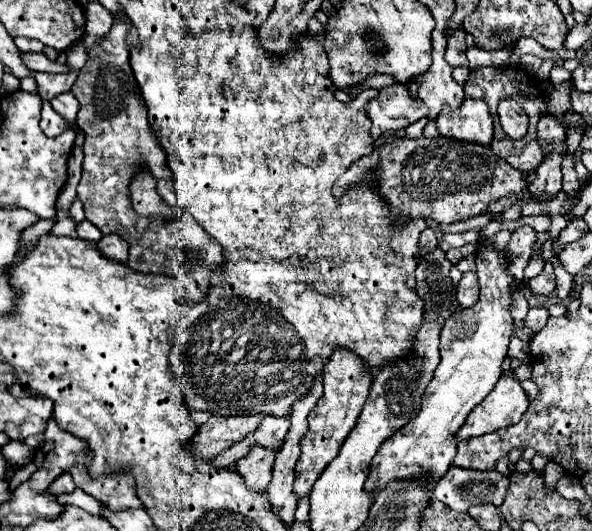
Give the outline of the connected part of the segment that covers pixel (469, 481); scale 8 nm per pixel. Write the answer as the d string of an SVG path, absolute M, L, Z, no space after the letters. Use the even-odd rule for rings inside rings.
M452 465L448 473L438 479L434 497L454 511L466 511L468 507L480 503L492 503L500 507L508 485L510 475L498 473L496 469L474 471Z

